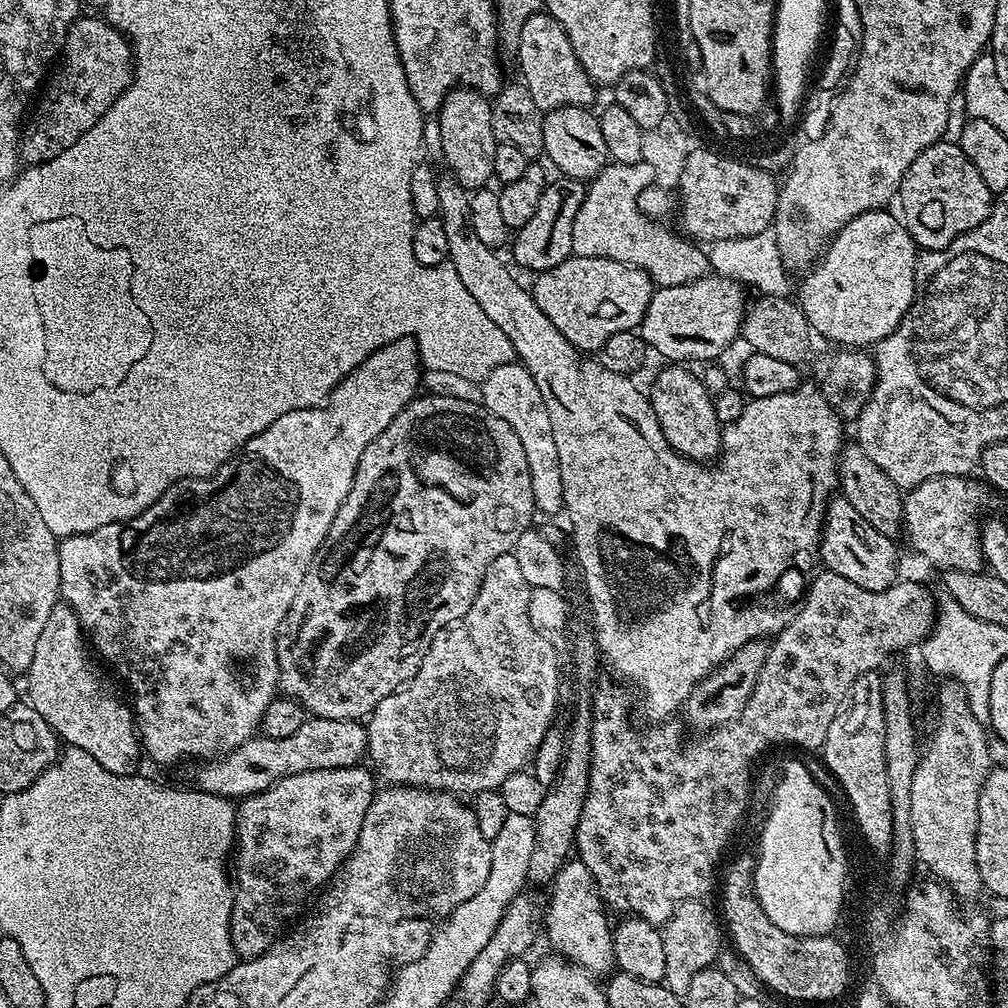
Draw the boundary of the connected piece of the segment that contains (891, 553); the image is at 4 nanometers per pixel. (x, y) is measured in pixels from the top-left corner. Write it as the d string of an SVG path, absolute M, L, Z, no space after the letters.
M843 494L833 495L828 501L828 509L824 515L824 530L820 533L819 563L827 571L842 574L842 578L850 578L854 586L865 586L870 582L871 587L878 589L889 588L897 583L900 572L900 556L896 553L896 544L888 532L879 532L850 506Z

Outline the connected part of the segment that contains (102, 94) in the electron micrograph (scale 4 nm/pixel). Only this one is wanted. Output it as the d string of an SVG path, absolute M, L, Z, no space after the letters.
M81 14L68 28L55 65L56 73L54 68L47 77L39 93L40 101L38 96L20 137L20 159L25 165L45 164L58 158L62 150L70 150L70 146L74 146L74 142L78 142L78 138L82 138L82 134L86 134L86 130L90 130L132 85L131 43L113 24L96 16Z

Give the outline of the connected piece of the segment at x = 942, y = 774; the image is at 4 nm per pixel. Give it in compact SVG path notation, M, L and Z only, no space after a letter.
M945 679L941 684L944 685L936 692L936 721L932 724L928 741L925 744L923 741L920 761L914 770L914 782L910 782L910 830L914 830L917 861L921 865L925 864L933 872L929 873L951 888L957 897L965 896L968 899L965 901L972 902L979 892L985 891L982 874L978 874L976 835L980 788L994 767L988 749L990 736L985 725L980 724L970 711L964 687L950 679Z

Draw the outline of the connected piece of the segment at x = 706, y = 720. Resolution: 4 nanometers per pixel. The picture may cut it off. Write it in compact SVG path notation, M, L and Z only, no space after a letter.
M767 639L748 640L742 646L738 646L738 650L730 653L727 660L717 666L709 676L697 682L688 696L688 703L682 709L683 715L688 715L689 722L700 728L696 730L707 734L712 729L731 724L739 718L758 682L758 674L766 662L766 654L770 654L770 643Z

